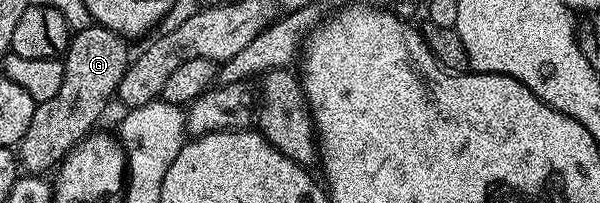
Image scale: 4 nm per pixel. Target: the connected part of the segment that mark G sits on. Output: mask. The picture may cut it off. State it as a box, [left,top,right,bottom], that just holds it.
[19,24,131,176]

